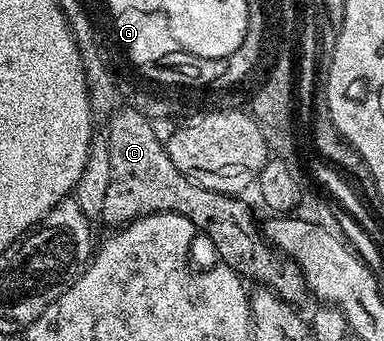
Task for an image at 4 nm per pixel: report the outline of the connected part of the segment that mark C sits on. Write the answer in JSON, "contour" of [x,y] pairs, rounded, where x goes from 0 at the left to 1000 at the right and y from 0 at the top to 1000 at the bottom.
{"contour":[[[315,331],[297,346],[289,475],[294,507],[281,528],[281,563],[271,563],[263,633],[263,648],[279,651],[286,669],[323,666],[388,628],[466,628],[500,645],[508,677],[557,718],[560,739],[578,754],[570,760],[586,777],[643,818],[664,815],[672,833],[711,850],[753,897],[784,900],[784,886],[802,874],[786,792],[758,757],[729,751],[727,736],[695,718],[674,642],[661,642],[638,578],[576,569],[497,513],[469,504],[430,437],[411,431],[391,372],[359,334]]]}

